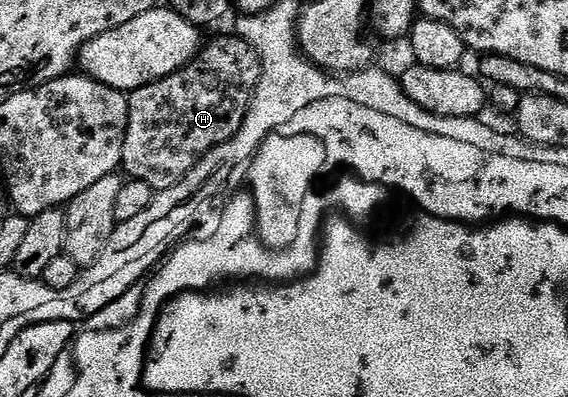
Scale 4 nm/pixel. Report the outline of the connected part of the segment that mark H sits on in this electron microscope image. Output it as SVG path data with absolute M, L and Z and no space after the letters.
M229 36L218 37L211 45L209 42L199 49L197 57L191 59L180 71L156 83L148 83L129 94L128 131L124 135L120 166L127 178L148 183L148 187L156 191L176 187L176 183L180 183L180 179L184 179L184 175L188 175L188 171L192 171L192 167L196 167L196 163L200 163L204 155L228 143L238 134L246 112L250 110L254 88L262 77L262 61L258 58L258 50L243 37Z

